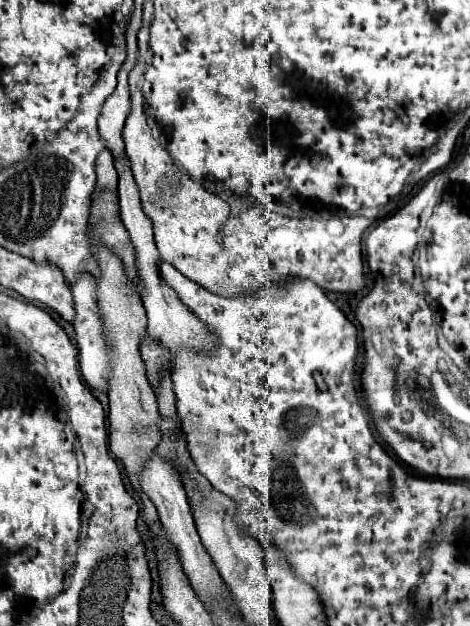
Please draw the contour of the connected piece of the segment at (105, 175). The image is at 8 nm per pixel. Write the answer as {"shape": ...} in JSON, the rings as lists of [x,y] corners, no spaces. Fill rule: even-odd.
{"shape":[[[104,149],[96,159],[96,175],[98,175],[96,191],[100,191],[100,189],[116,191],[118,189],[118,175],[112,165],[112,153],[108,149]]]}

